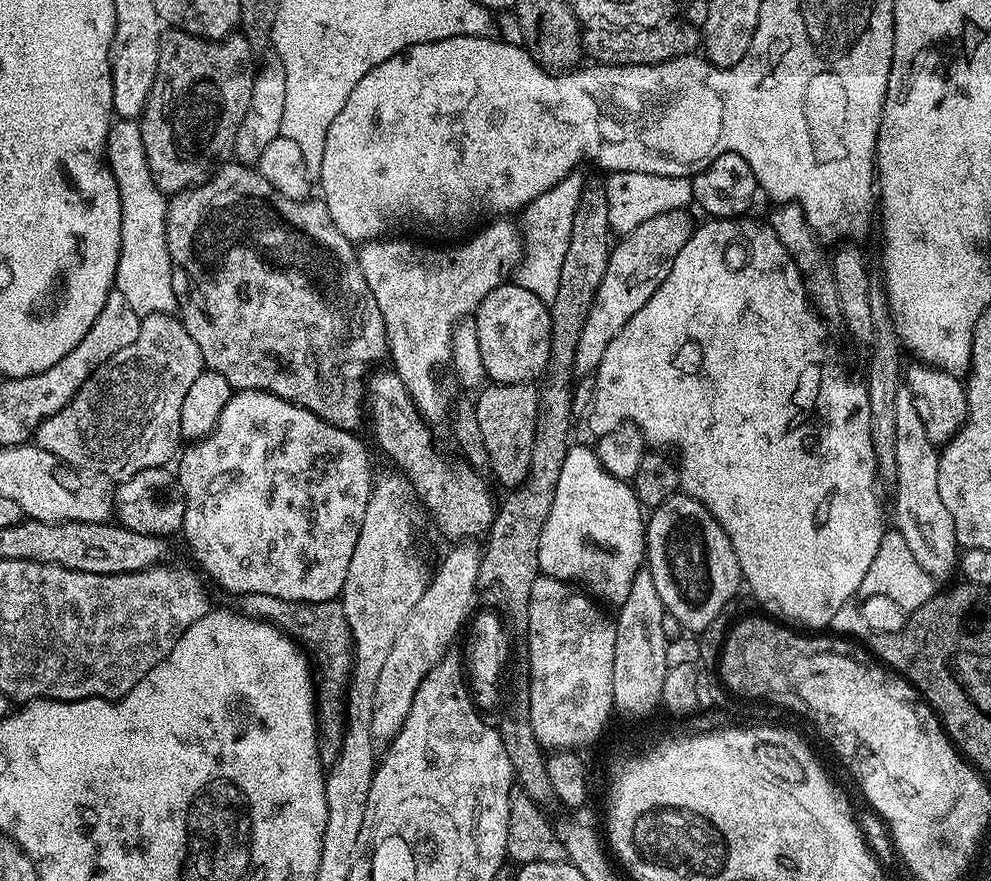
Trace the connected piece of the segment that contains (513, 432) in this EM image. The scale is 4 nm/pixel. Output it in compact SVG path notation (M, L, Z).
M528 382L489 383L479 389L474 417L482 432L482 441L492 467L491 475L497 476L508 490L519 488L530 470L530 454L534 446L536 411L540 405L540 394Z

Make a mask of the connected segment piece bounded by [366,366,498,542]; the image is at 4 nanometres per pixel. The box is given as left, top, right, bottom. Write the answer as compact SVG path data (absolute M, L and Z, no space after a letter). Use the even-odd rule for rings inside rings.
M377 367L369 375L366 381L366 412L370 420L372 416L372 430L381 450L402 468L400 470L415 495L432 511L437 526L449 536L449 541L468 542L483 537L491 528L498 507L484 481L487 479L465 462L451 464L436 449L432 432L428 429L431 428L429 421L418 411L402 378L391 367Z

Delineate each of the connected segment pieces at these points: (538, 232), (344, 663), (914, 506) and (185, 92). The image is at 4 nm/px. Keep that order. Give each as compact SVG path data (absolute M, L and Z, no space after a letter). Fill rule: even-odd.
M581 171L571 172L560 182L539 195L523 211L522 236L525 240L525 253L514 274L515 283L525 292L536 296L537 300L551 305L558 296L559 279L562 276L563 259L569 250L570 231L574 224L574 214L585 191L586 184Z
M243 594L239 600L238 608L243 615L263 618L269 622L271 620L284 620L284 624L288 624L288 629L292 628L292 624L296 624L296 616L300 616L300 628L296 628L296 632L300 632L300 634L296 640L306 648L308 644L307 651L314 657L315 667L316 664L320 667L318 699L316 701L320 760L324 765L331 766L338 758L338 753L336 753L336 716L342 716L340 706L343 704L340 701L340 680L348 680L352 671L352 650L350 647L352 635L339 599L314 602L313 604L299 604L282 598L274 598L270 594Z
M901 386L895 399L895 457L896 478L896 524L895 527L906 538L906 546L918 558L918 564L934 578L948 576L958 568L958 545L954 518L938 494L938 445L926 434L926 425L922 422L914 406L914 394Z
M168 30L161 35L156 75L148 102L138 119L142 146L146 146L146 162L160 192L175 194L203 184L206 179L204 168L233 155L238 126L242 126L242 118L246 118L258 71L257 61L252 61L252 56L254 50L242 34L213 41L204 41L201 36L179 30Z

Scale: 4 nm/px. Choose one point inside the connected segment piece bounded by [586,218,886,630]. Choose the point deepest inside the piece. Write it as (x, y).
(729, 362)

